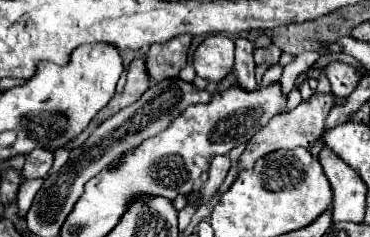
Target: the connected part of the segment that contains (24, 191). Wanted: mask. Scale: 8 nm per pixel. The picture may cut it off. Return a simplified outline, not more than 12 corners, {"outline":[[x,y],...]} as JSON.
{"outline":[[43,179],[24,180],[19,188],[19,216],[25,217]]}

